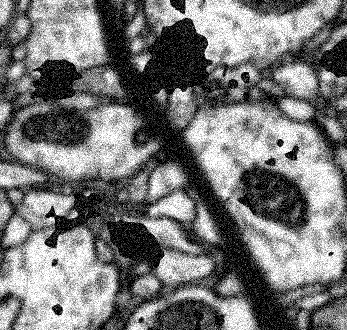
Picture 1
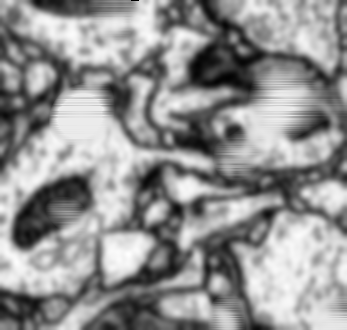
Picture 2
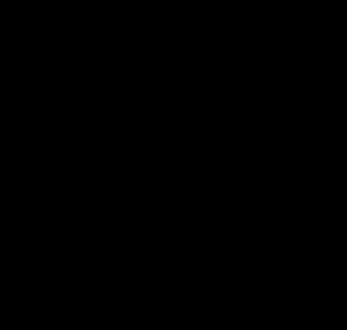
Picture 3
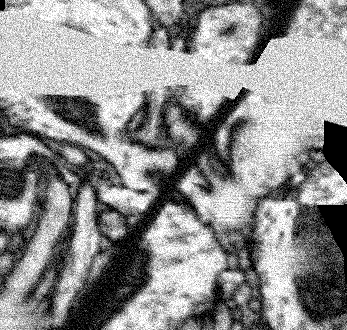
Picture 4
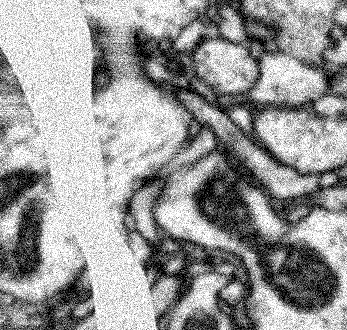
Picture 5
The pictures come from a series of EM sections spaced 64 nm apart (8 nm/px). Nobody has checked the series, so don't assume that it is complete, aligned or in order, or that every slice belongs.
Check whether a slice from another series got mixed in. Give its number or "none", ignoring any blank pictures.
none

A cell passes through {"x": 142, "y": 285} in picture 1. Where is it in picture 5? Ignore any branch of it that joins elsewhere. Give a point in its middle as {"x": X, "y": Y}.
{"x": 232, "y": 292}

